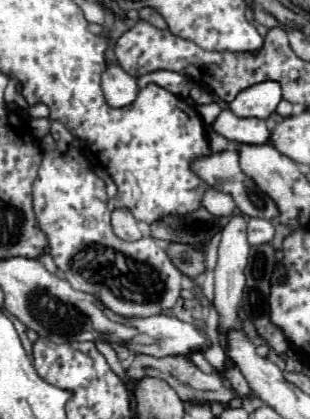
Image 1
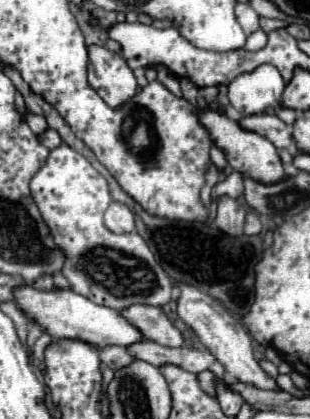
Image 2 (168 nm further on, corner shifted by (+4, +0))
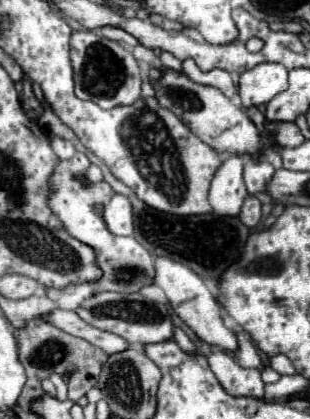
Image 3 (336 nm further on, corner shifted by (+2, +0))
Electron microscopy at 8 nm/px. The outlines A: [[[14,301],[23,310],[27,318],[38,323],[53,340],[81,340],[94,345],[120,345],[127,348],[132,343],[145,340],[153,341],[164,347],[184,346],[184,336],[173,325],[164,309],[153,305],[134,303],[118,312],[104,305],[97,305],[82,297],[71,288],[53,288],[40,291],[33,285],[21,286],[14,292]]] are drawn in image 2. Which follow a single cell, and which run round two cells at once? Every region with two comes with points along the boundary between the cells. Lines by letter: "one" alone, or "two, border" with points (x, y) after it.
A: two, border (117, 312), (131, 324), (143, 337)

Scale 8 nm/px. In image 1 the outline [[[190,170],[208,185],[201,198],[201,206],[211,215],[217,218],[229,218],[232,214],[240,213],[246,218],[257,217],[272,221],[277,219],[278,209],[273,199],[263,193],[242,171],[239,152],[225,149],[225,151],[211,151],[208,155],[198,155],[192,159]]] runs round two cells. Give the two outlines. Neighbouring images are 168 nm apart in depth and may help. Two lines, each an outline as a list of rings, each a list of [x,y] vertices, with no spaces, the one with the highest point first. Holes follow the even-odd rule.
[[[225,149],[225,151],[211,151],[208,155],[198,155],[192,159],[190,170],[196,173],[208,188],[230,195],[236,205],[237,213],[243,214],[246,218],[257,217],[272,221],[277,219],[278,209],[273,199],[263,193],[242,171],[239,152]]]
[[[207,188],[203,198],[201,198],[201,206],[205,208],[208,213],[220,217],[230,217],[236,214],[236,205],[230,195],[215,191],[212,188]]]

